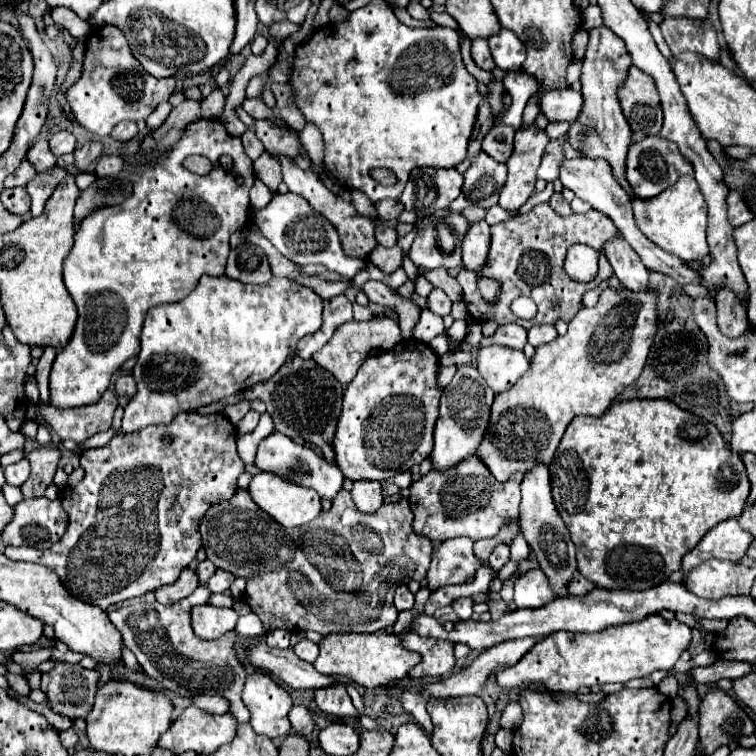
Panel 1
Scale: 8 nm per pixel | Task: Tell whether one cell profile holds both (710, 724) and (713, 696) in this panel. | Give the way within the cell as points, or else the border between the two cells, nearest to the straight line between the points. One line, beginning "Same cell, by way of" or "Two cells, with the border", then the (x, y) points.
Same cell, by way of (712, 710)

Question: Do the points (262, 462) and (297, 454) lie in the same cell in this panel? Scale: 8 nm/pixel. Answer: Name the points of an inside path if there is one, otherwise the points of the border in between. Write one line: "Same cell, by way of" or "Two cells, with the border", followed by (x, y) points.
Same cell, by way of (286, 455)

